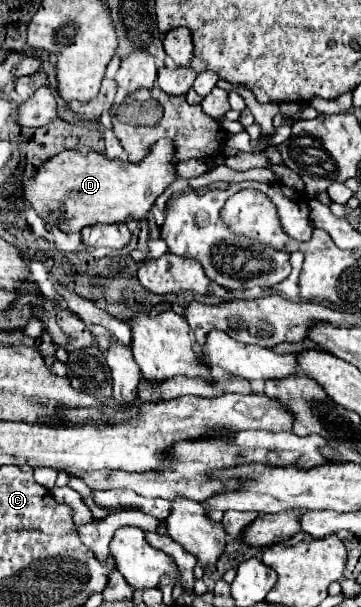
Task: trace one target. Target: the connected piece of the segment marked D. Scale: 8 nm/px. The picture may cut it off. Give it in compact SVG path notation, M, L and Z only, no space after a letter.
M158 140L142 162L132 164L108 158L102 152L66 150L44 162L32 180L24 180L24 204L32 204L46 224L58 224L62 232L80 232L84 226L142 220L156 198L176 178L176 146L172 140Z

